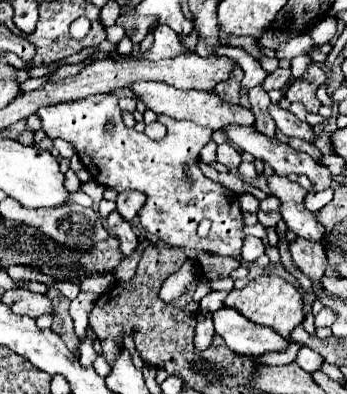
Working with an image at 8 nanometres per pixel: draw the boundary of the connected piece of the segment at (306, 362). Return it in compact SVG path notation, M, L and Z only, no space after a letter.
M301 347L299 353L297 353L297 357L295 357L295 363L297 363L301 369L313 373L313 371L317 371L317 369L321 367L323 357L321 357L319 353L315 353L313 349L309 349L309 347Z

